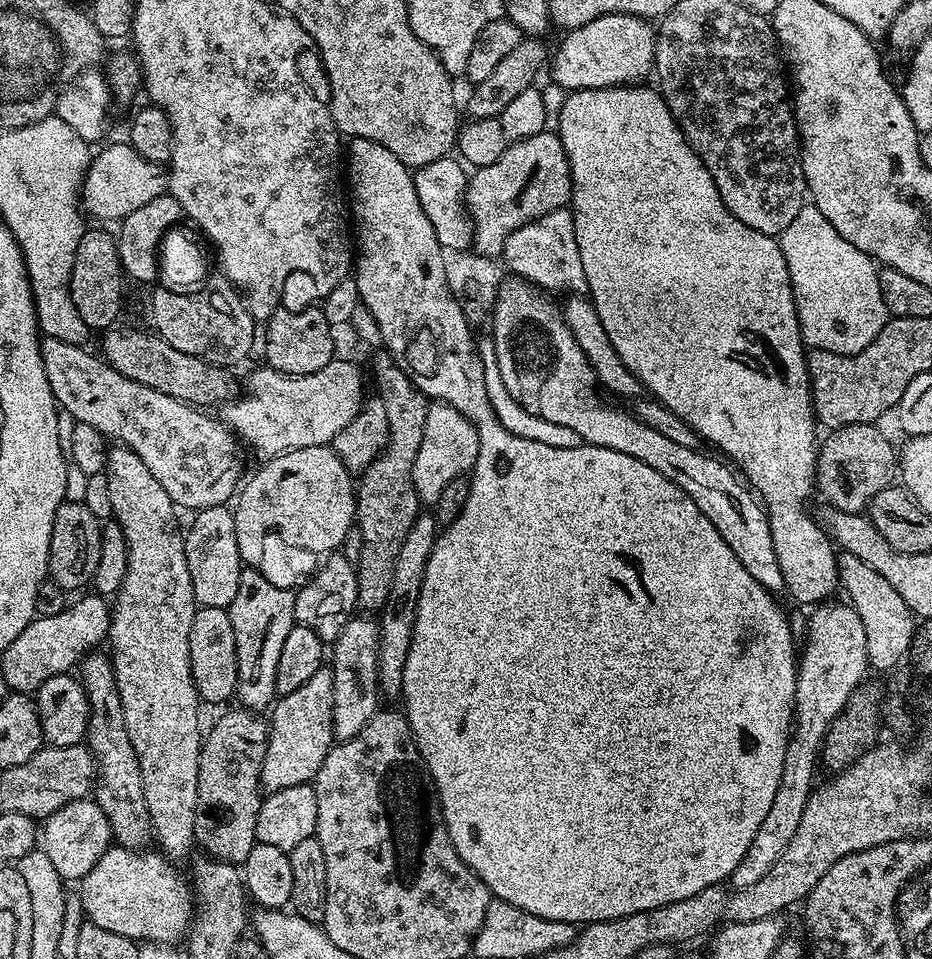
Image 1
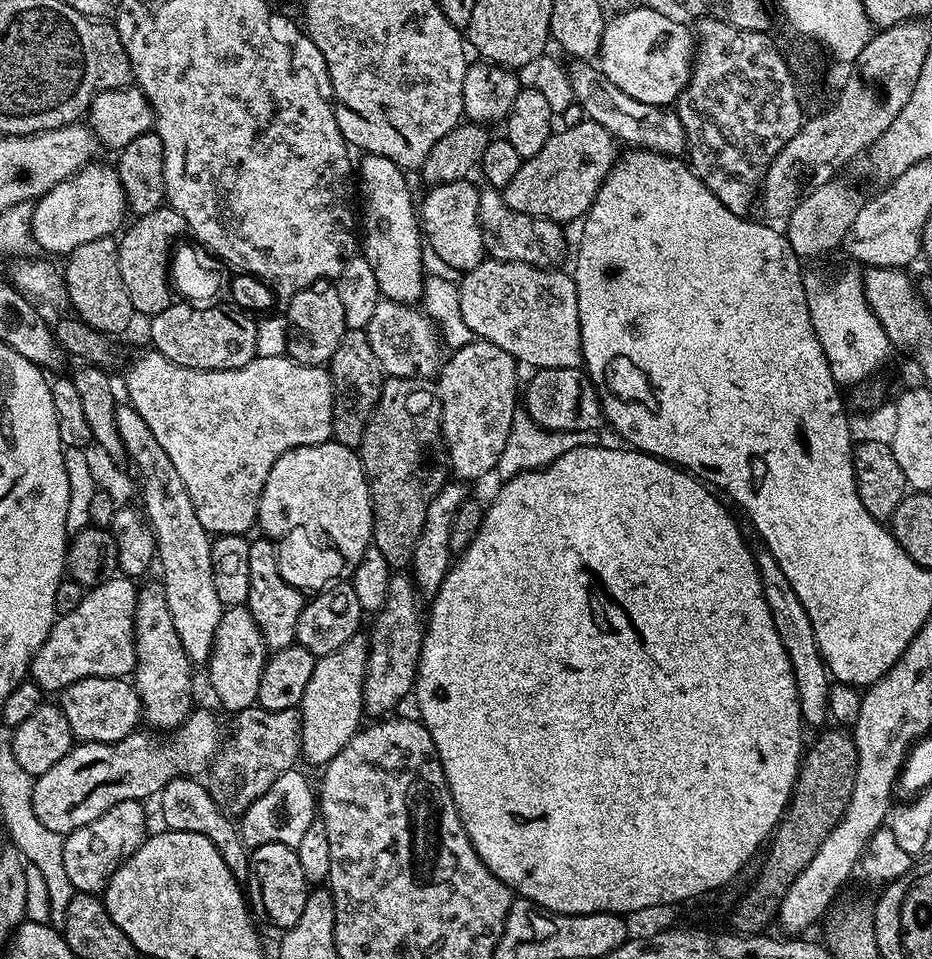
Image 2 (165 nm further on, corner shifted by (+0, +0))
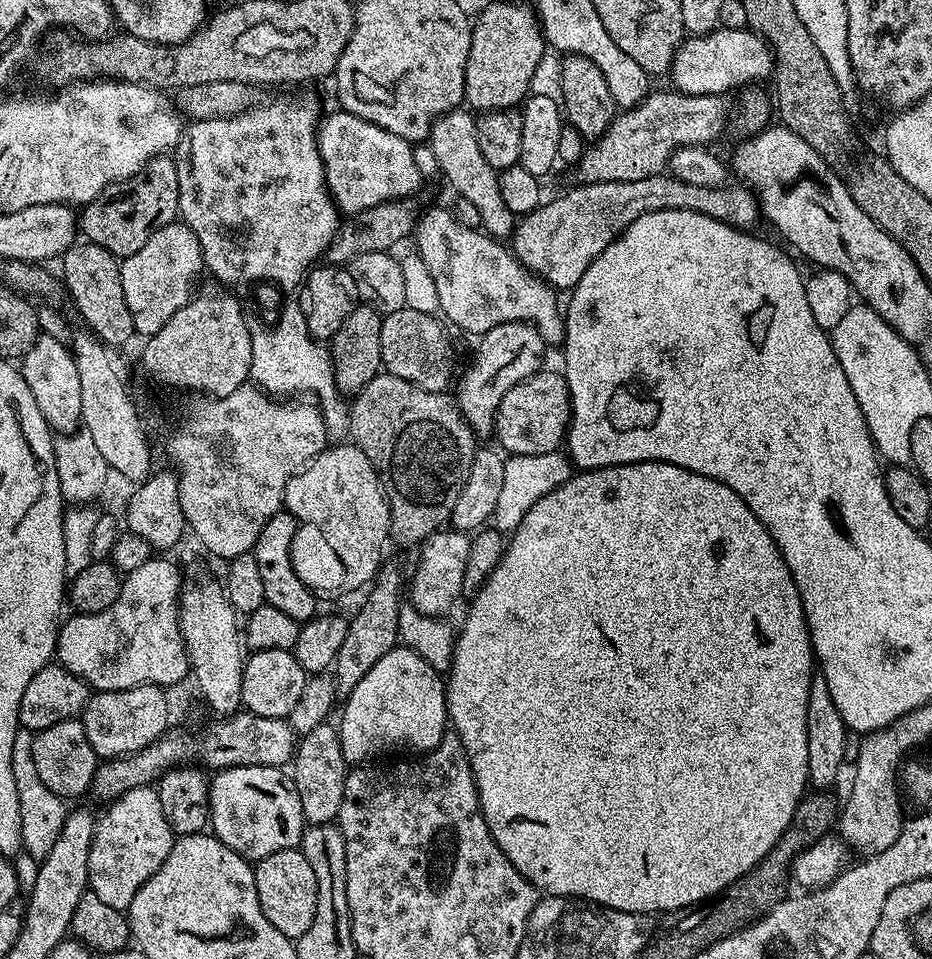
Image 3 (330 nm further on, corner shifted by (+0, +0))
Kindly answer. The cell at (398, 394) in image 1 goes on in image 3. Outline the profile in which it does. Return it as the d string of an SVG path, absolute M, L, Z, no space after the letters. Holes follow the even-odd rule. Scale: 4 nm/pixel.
M381 371L379 376L366 382L366 386L361 392L357 392L351 401L347 431L350 433L351 443L360 448L366 458L370 458L374 470L380 475L384 493L388 496L388 534L393 545L396 543L419 546L424 543L425 538L441 531L451 521L454 502L458 502L462 486L466 486L470 462L474 462L478 447L476 433L464 421L464 415L460 413L451 395L422 390L422 386L406 382L406 378L398 378L389 372Z

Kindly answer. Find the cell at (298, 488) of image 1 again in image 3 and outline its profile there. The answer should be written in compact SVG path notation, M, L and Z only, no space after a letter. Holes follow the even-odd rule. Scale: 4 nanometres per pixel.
M344 442L333 443L295 472L284 491L284 508L290 510L300 524L307 520L320 524L318 530L328 536L328 544L340 552L340 560L344 560L344 568L348 568L348 584L360 590L382 567L380 555L384 552L384 543L387 545L390 540L390 510L384 485L370 458L351 442L340 443Z

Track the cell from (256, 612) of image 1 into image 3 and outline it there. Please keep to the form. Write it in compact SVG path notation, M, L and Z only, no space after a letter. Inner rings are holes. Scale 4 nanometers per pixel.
M282 510L262 526L262 534L258 534L256 544L252 547L252 557L258 562L258 574L262 577L264 603L274 606L274 610L282 610L282 614L290 614L290 618L301 622L312 619L317 615L317 593L298 578L292 561L292 543L298 527L298 521L291 511Z

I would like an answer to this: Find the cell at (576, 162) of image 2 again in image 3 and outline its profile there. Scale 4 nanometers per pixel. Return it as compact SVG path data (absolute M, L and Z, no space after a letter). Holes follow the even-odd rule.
M675 90L649 91L637 108L621 111L610 127L584 152L580 160L579 179L585 184L598 182L634 182L638 178L659 176L669 167L669 160L677 151L700 145L712 146L728 124L728 104L724 96L710 94L686 94Z

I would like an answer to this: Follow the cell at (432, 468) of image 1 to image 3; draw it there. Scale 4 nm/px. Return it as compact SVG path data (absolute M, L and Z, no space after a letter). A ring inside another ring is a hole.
M520 320L495 324L490 331L483 333L479 340L480 345L477 346L476 353L473 354L472 361L469 362L468 369L465 370L464 377L460 380L460 389L454 392L454 399L460 413L464 415L464 421L471 426L477 437L484 438L484 436L491 437L495 433L496 411L502 398L506 398L507 392L514 390L514 386L518 386L518 382L529 380L534 373L545 367L544 351L546 351L546 345L542 334L533 324L524 324Z

